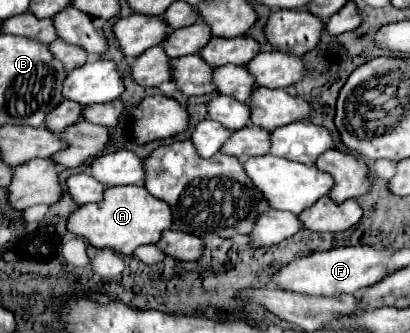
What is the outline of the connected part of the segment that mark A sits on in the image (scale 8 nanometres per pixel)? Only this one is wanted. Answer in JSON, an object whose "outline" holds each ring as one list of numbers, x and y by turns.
{"outline":[[112,186,104,192,104,200,80,206,68,218,68,230,86,238,96,248,110,248,118,254,132,256,142,244,156,244,162,232,172,228,170,206,154,198,144,186]]}

